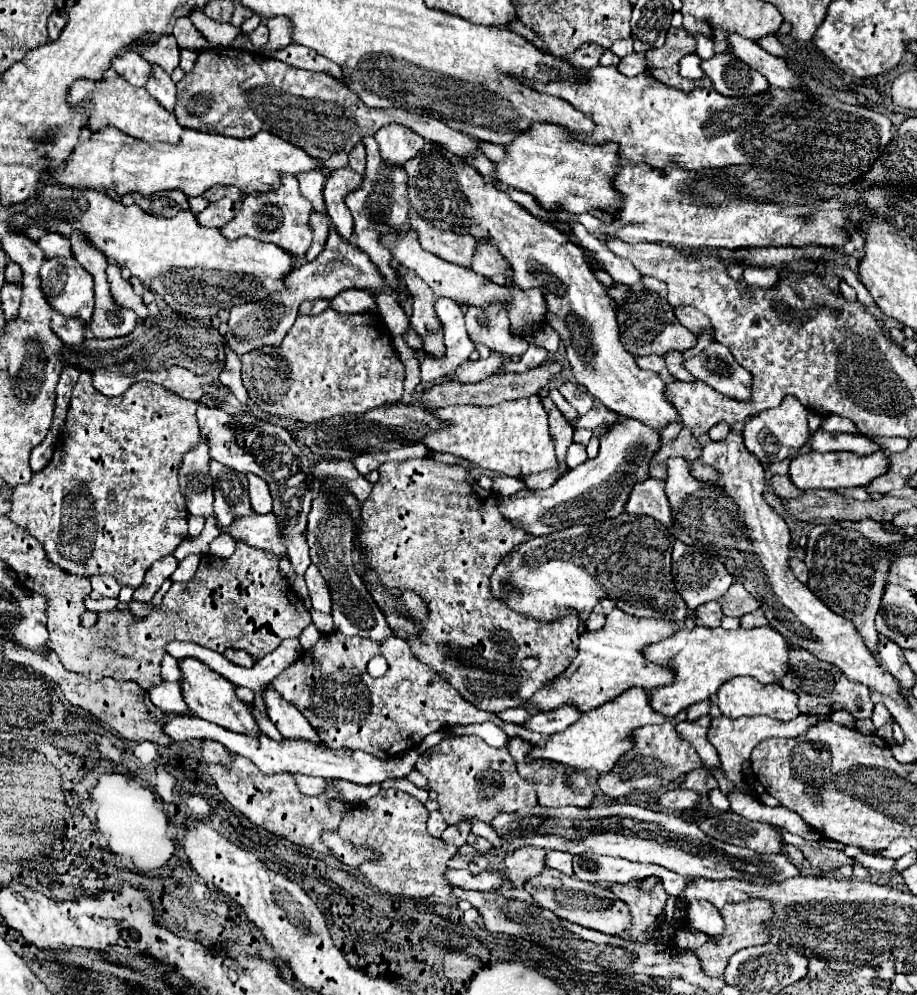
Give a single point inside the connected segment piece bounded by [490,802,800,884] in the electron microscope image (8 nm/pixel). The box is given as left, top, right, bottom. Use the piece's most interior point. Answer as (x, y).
(634, 833)

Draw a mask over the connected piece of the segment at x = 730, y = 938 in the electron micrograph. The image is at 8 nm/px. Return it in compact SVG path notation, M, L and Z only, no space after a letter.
M752 898L752 900L746 900L746 902L726 904L720 910L720 916L724 920L724 932L720 936L712 936L708 940L708 944L702 946L702 952L694 952L696 958L700 960L700 966L702 966L704 974L706 976L712 976L712 978L722 978L724 976L724 970L726 970L726 964L728 964L730 956L734 952L738 952L740 948L756 946L756 944L766 944L770 940L770 932L764 926L772 920L774 908L766 900Z

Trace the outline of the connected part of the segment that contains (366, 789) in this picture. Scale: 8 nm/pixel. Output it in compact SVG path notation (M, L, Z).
M340 779L336 782L336 788L346 796L348 802L356 802L356 804L360 804L360 802L364 802L364 800L368 800L368 798L372 798L372 796L376 796L380 792L378 784L356 786L352 782L344 782L344 780Z

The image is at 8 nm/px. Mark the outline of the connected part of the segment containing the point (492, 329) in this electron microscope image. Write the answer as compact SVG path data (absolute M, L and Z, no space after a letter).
M488 304L488 308L470 306L466 310L466 328L474 342L482 342L502 356L522 356L528 348L522 338L514 338L510 334L504 304Z

